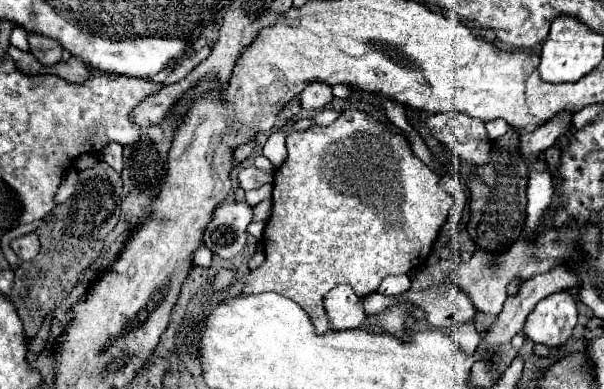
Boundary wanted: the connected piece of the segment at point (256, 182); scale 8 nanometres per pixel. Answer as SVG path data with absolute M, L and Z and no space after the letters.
M240 171L240 175L238 175L240 187L242 187L244 191L248 191L248 189L258 189L258 187L274 181L274 179L268 179L270 175L258 175L258 173L260 173L260 171Z

